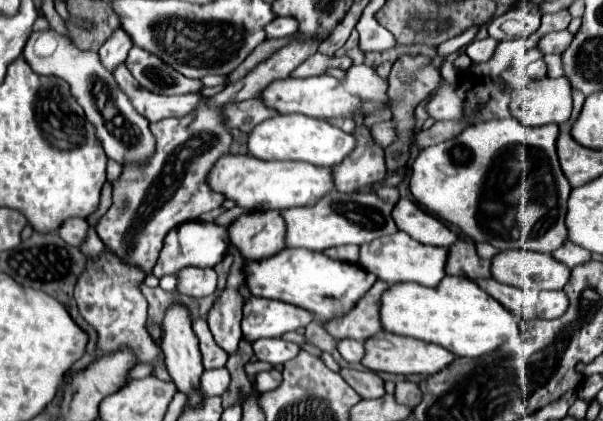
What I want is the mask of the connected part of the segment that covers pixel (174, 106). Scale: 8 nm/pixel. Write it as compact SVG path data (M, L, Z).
M126 64L118 66L114 70L114 78L120 86L120 90L128 96L130 104L136 108L138 114L142 114L148 122L160 122L170 116L182 116L198 104L200 94L184 94L184 96L158 96L150 94L148 90L142 90L138 82L134 82L132 74L126 70Z

